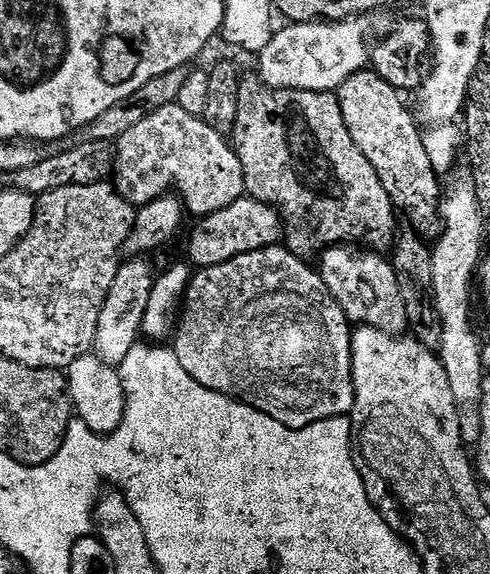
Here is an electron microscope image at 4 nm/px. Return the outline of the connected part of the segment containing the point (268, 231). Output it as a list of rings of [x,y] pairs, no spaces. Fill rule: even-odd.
[[[247,196],[218,212],[203,215],[197,222],[200,223],[193,228],[192,235],[188,238],[189,259],[187,258],[196,268],[217,266],[226,260],[234,260],[234,256],[275,246],[282,238],[280,211]]]

